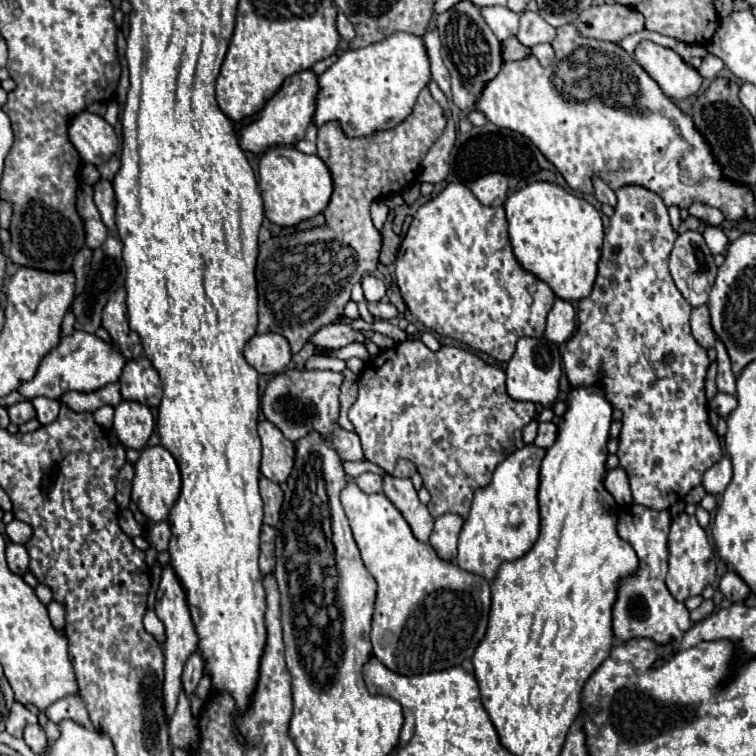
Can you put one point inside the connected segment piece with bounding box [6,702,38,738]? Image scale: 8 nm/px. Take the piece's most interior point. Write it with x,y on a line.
19,718

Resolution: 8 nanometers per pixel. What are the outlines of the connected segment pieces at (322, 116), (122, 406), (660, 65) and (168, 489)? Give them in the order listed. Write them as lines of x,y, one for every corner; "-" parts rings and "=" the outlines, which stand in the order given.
396,32
382,42
360,50
346,50
338,60
318,76
314,126
338,122
350,138
370,136
378,130
390,130
410,116
416,96
430,80
430,64
422,38
=
120,402
114,414
114,432
122,446
142,450
154,432
154,416
140,402
=
642,40
634,50
634,58
666,96
688,98
702,86
702,76
670,48
=
148,446
140,452
140,458
134,464
134,470
136,474
132,482
132,500
148,520
164,522
180,494
180,468
174,456
164,446

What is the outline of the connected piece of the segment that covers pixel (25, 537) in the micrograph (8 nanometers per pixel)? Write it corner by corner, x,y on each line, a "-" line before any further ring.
14,518
14,520
6,526
6,534
8,534
8,538
10,538
12,542
26,544
26,542
30,540
30,536
32,536
32,528
30,528
26,522

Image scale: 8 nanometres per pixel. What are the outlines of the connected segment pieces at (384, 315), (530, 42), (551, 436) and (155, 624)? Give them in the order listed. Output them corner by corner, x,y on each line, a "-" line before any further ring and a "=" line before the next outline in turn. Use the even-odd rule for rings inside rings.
374,302
374,304
368,304
368,310
372,312
372,316
382,318
382,320
390,320
390,318
394,318
398,314
398,310
390,302
=
522,12
520,14
520,28
516,38
524,46
534,46
540,42
552,42
556,36
556,28
552,28
538,12
=
542,422
538,424
538,436
534,440
534,446
538,448
550,448
556,440
556,424
554,422
=
148,610
148,612
144,614
144,628
146,628
158,642
164,640
164,624
158,620
158,616
154,614
154,610

